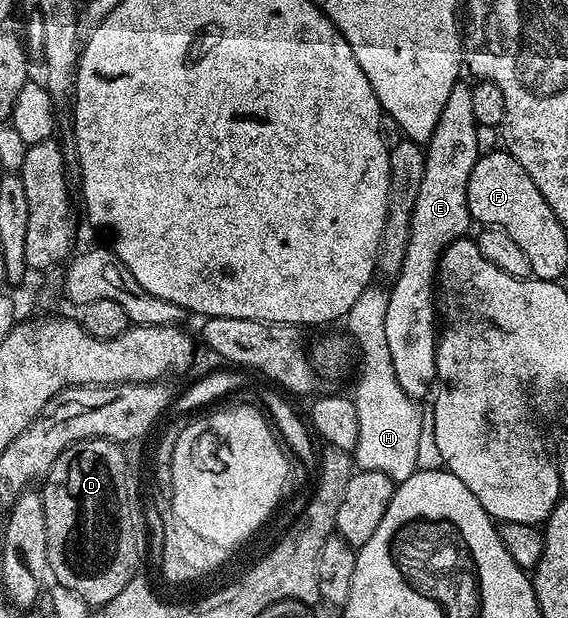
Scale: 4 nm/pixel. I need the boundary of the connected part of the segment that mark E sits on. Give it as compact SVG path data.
M458 81L454 89L450 89L446 105L442 105L442 117L438 117L438 125L424 152L422 189L418 189L418 201L414 201L406 257L402 257L402 269L391 282L392 287L387 288L386 346L390 349L394 377L398 377L402 393L417 401L427 400L436 382L436 303L438 307L440 257L455 239L465 238L469 234L468 226L474 223L466 201L466 185L470 185L470 173L482 153L478 149L478 124L471 92L467 82Z

